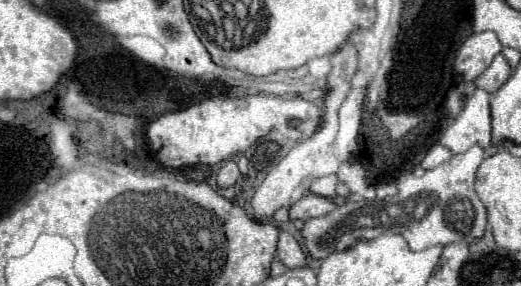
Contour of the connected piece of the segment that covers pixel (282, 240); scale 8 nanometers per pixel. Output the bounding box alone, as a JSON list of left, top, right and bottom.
[277,232,305,268]

